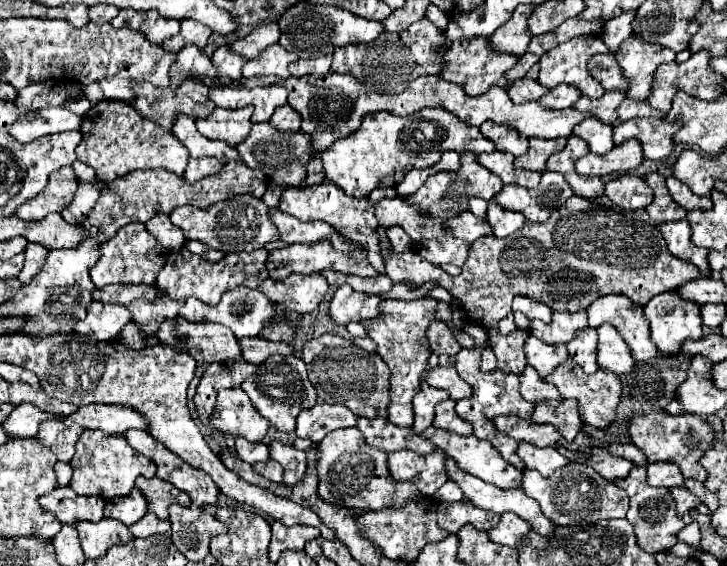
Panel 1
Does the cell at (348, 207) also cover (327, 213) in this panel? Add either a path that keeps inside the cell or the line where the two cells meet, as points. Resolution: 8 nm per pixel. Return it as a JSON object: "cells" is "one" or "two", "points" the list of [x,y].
{"cells":"one","points":[[336,206]]}

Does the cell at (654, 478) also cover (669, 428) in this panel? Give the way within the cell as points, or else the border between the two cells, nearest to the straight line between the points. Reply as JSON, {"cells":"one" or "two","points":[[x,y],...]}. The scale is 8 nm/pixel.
{"cells":"two","points":[[649,463],[655,464],[660,462],[671,462],[677,464],[679,466],[680,472],[682,472],[685,479]]}

